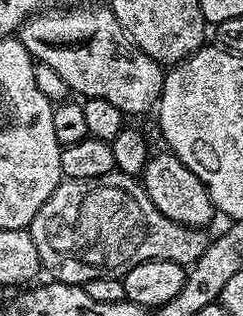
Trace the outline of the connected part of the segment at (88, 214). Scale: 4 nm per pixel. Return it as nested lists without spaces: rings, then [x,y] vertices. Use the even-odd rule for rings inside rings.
[[[114,172],[99,178],[101,182],[61,181],[29,221],[27,229],[39,251],[41,269],[50,279],[85,286],[96,278],[123,276],[144,262],[167,260],[188,268],[203,256],[210,235],[163,216],[136,177]],[[135,194],[141,194],[141,206],[137,206]]]

